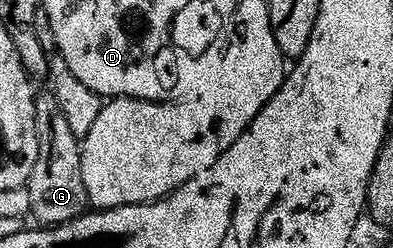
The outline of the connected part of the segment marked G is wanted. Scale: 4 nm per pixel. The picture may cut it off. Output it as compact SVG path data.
M52 91L41 92L36 99L36 130L40 136L38 163L27 183L30 197L31 216L37 217L44 227L70 225L89 212L86 183L82 179L81 138L76 137L66 121L63 108L59 106L56 94Z

